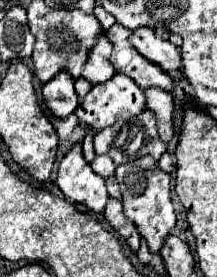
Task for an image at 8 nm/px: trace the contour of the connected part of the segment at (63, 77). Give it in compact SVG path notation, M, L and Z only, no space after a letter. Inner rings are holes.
M58 73L48 85L44 85L42 97L52 115L58 119L66 119L78 107L74 81L68 77L68 73Z

